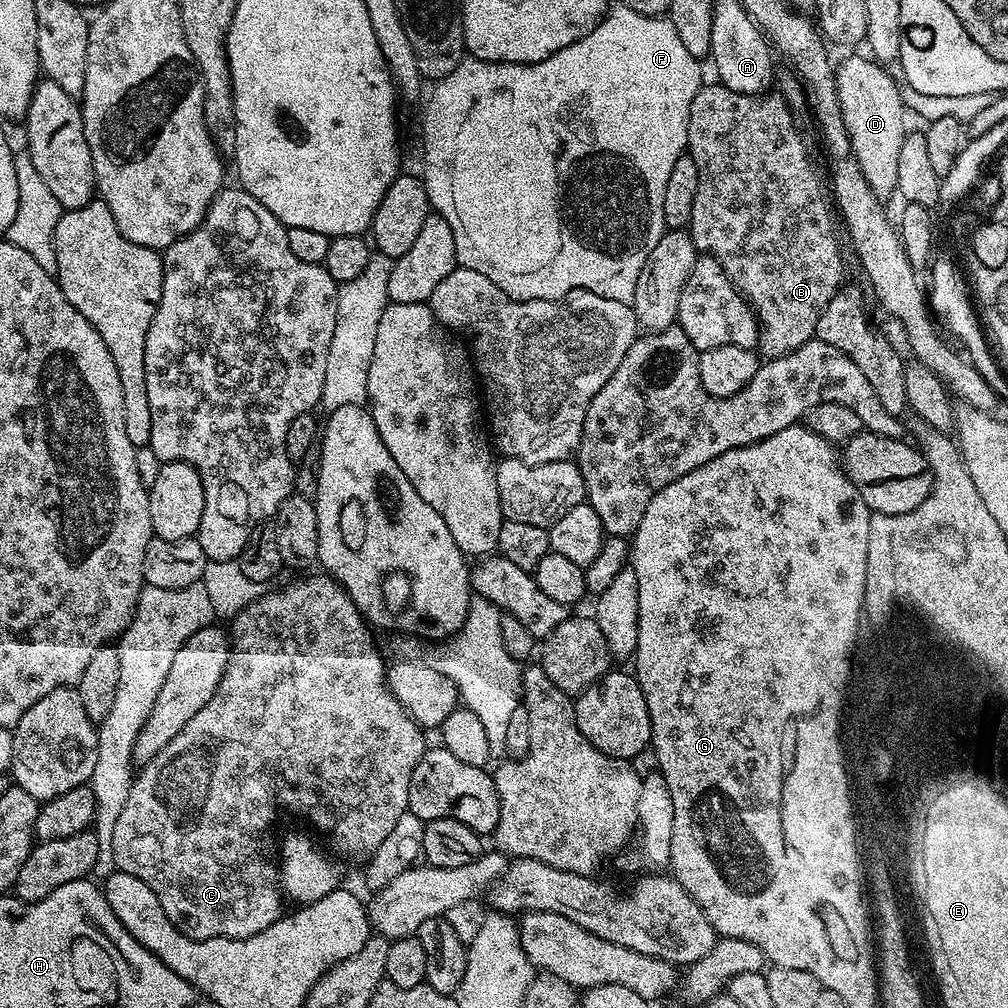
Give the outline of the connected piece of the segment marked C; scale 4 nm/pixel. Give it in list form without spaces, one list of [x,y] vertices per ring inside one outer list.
[[[319,575],[296,580],[277,592],[265,591],[261,598],[231,617],[228,665],[222,674],[222,682],[218,682],[218,690],[214,690],[210,702],[206,702],[206,706],[202,706],[202,710],[198,710],[198,714],[194,714],[194,718],[190,718],[190,722],[186,722],[186,726],[182,726],[182,730],[166,742],[166,746],[162,746],[160,753],[145,768],[139,769],[132,782],[130,798],[126,798],[126,806],[122,806],[122,814],[118,814],[118,822],[114,825],[114,862],[117,869],[134,874],[134,878],[142,878],[142,882],[154,890],[158,902],[162,902],[166,918],[174,922],[179,932],[195,940],[250,938],[280,919],[282,896],[278,891],[278,860],[274,855],[274,844],[272,848],[268,841],[272,836],[272,823],[276,820],[276,808],[305,816],[318,831],[328,835],[334,851],[344,856],[363,858],[371,857],[378,846],[382,846],[390,829],[398,823],[398,818],[408,811],[410,778],[414,774],[414,766],[418,766],[425,754],[425,733],[388,688],[386,663],[372,641],[373,629],[349,598],[348,591],[331,576]]]

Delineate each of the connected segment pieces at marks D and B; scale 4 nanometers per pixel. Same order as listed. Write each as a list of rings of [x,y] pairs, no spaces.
[[[848,56],[844,61],[837,63],[834,68],[834,75],[836,78],[836,89],[838,90],[838,102],[842,106],[842,122],[846,122],[846,134],[850,136],[850,146],[852,147],[852,153],[854,158],[858,162],[858,166],[862,170],[863,177],[866,178],[866,182],[870,184],[870,190],[876,192],[880,198],[886,197],[887,192],[890,194],[896,192],[896,183],[898,182],[898,153],[902,147],[902,138],[906,134],[906,127],[904,128],[904,114],[906,115],[906,107],[904,105],[904,93],[901,85],[895,84],[892,81],[891,76],[885,71],[887,70],[881,63],[864,56]]]
[[[711,83],[701,86],[698,94],[694,94],[694,102],[690,102],[686,152],[687,155],[694,158],[694,166],[698,166],[698,191],[694,194],[692,218],[688,222],[687,231],[691,235],[697,253],[715,258],[722,266],[722,270],[726,270],[726,274],[732,279],[732,285],[752,305],[752,311],[755,312],[762,329],[758,345],[759,355],[764,360],[774,360],[782,354],[790,354],[794,350],[798,350],[798,346],[802,346],[815,337],[818,318],[822,314],[822,310],[826,310],[826,302],[830,302],[830,298],[834,298],[834,294],[839,292],[842,287],[840,279],[844,276],[844,256],[840,253],[840,240],[836,237],[838,220],[834,215],[834,204],[830,199],[829,189],[826,187],[825,181],[823,184],[819,174],[816,173],[816,164],[812,161],[811,154],[808,153],[808,144],[804,141],[799,126],[796,125],[797,117],[788,108],[783,96],[779,94],[747,96],[730,90],[725,84]]]

